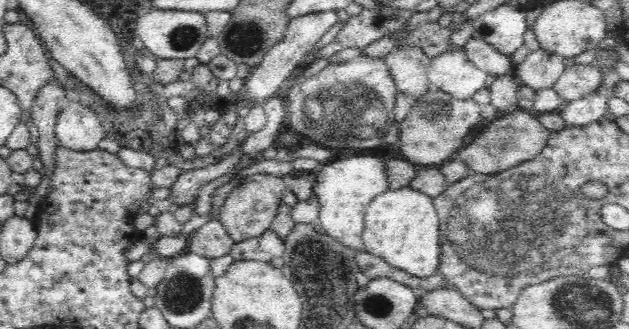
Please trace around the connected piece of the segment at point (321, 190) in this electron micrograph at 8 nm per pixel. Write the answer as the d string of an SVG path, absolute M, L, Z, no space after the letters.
M346 156L344 159L322 164L312 175L315 176L313 194L319 201L319 230L355 251L364 251L362 238L365 228L365 212L379 194L387 193L389 181L385 160L377 156Z

